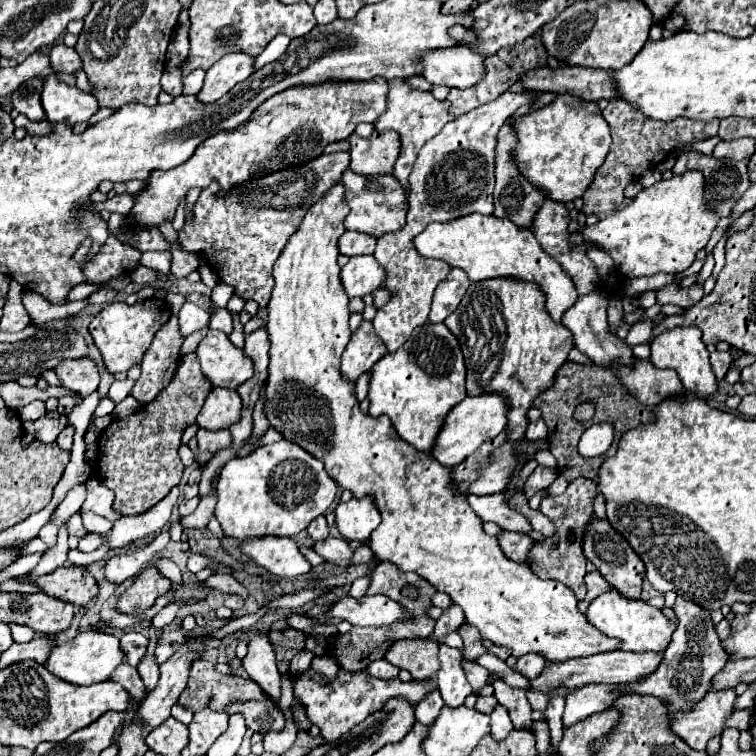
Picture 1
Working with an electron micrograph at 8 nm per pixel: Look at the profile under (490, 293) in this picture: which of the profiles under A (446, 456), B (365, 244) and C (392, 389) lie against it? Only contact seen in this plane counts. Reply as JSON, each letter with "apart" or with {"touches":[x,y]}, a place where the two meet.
{"A":{"touches":[502,396]},"B":"apart","C":{"touches":[462,354]}}

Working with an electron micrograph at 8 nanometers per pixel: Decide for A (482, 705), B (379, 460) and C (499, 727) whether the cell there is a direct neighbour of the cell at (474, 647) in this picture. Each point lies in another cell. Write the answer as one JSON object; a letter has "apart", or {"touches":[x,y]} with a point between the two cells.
{"A":"apart","B":{"touches":[476,628]},"C":"apart"}

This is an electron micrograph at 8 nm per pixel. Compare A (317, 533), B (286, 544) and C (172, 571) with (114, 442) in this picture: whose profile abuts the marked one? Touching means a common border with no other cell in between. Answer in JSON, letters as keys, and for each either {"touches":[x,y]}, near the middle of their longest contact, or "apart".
{"A":"apart","B":"apart","C":"apart"}

